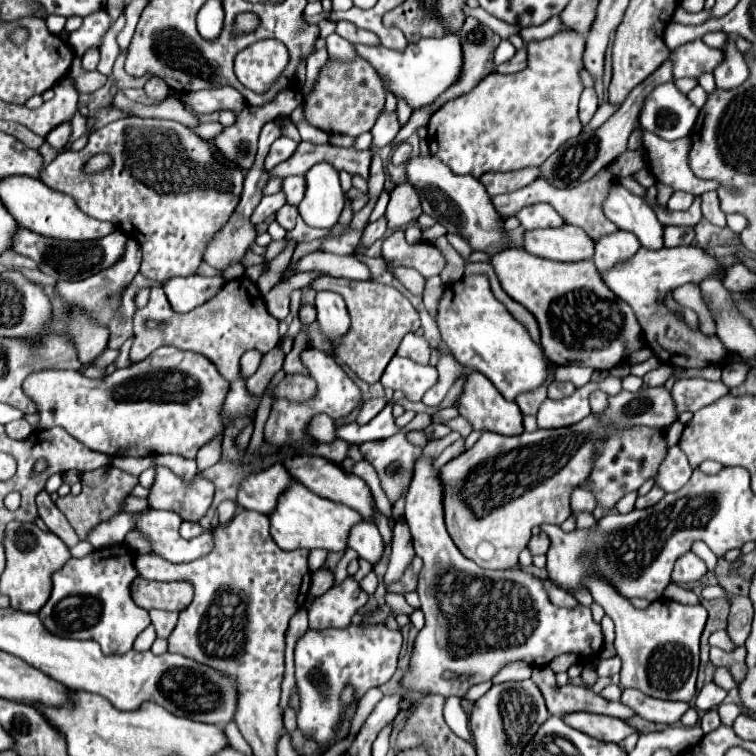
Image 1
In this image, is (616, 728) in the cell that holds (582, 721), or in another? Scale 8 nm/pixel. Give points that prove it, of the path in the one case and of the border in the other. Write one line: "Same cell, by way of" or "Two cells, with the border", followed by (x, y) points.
Same cell, by way of (599, 726)

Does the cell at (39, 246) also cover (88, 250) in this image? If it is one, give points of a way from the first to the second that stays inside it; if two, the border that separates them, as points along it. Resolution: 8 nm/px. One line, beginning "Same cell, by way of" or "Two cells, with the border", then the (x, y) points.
Same cell, by way of (64, 254)

